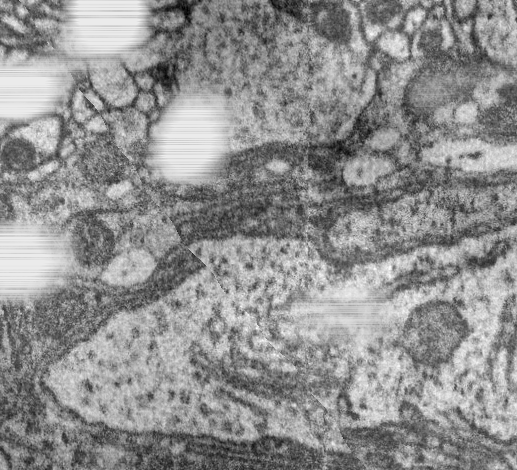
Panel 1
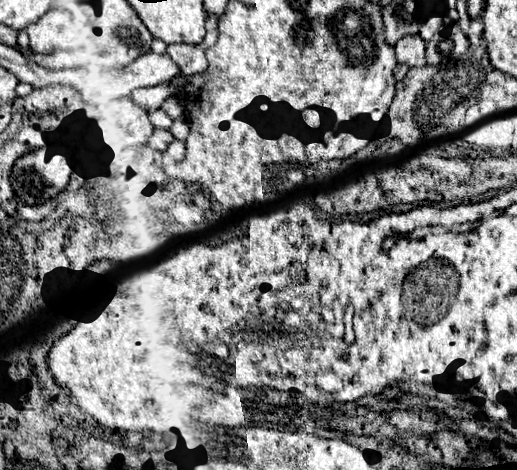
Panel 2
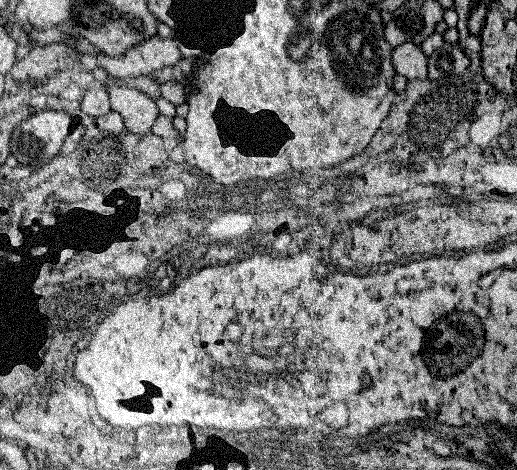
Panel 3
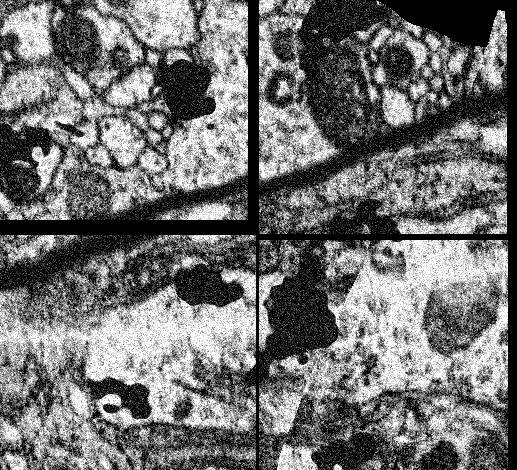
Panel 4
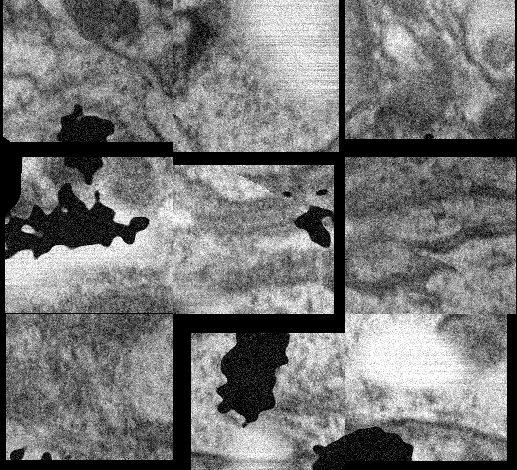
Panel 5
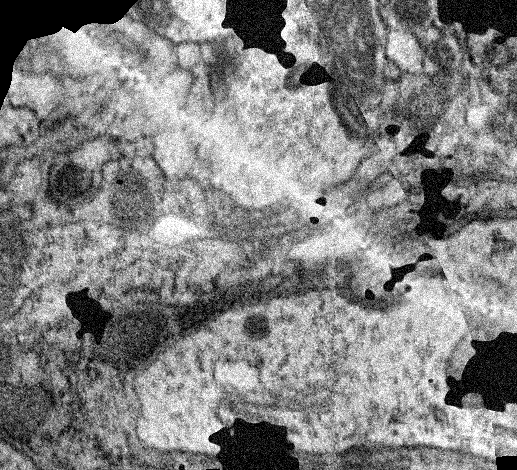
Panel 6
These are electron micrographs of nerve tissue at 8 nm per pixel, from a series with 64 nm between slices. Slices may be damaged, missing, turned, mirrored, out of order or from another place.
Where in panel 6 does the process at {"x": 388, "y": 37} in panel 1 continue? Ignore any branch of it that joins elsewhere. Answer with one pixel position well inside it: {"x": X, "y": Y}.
{"x": 402, "y": 49}

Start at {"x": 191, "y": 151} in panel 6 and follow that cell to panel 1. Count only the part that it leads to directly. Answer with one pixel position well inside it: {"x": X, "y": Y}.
{"x": 110, "y": 80}

